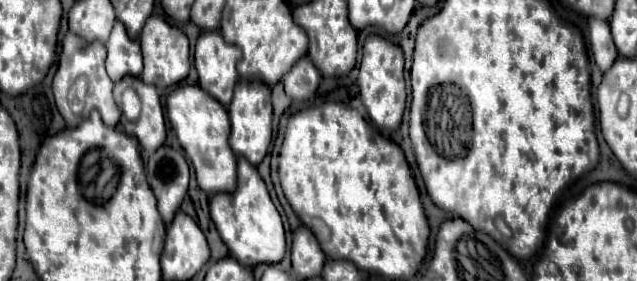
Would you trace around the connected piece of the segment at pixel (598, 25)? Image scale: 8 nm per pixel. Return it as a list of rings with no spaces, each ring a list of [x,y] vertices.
[[[589,19],[589,31],[591,31],[591,49],[595,63],[601,69],[601,73],[605,73],[619,57],[619,53],[615,51],[615,43],[611,39],[611,29],[607,27],[607,21]]]

